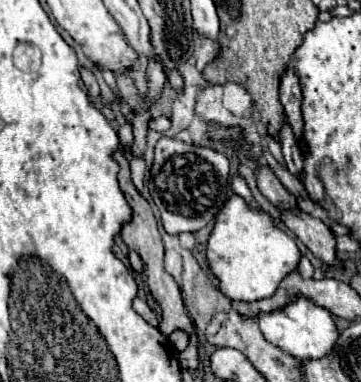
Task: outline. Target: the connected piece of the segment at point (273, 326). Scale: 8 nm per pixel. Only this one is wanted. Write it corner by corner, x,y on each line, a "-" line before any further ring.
298,297
294,303
286,305
280,311
262,313
258,317
258,325
260,325
260,331
266,337
266,341
270,341
278,349
282,349
284,353
288,353
300,361
326,357
332,351
332,347
340,335
334,317
326,309
308,301
306,297

